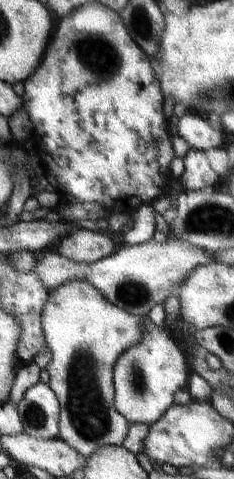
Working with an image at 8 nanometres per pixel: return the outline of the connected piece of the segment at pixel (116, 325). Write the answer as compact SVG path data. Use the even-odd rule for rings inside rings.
M67 281L48 292L41 313L40 325L46 346L51 350L51 361L45 367L49 372L49 388L60 404L59 439L72 446L88 459L99 447L121 445L127 436L129 422L114 407L113 371L118 357L142 339L142 318L111 304L90 282Z

